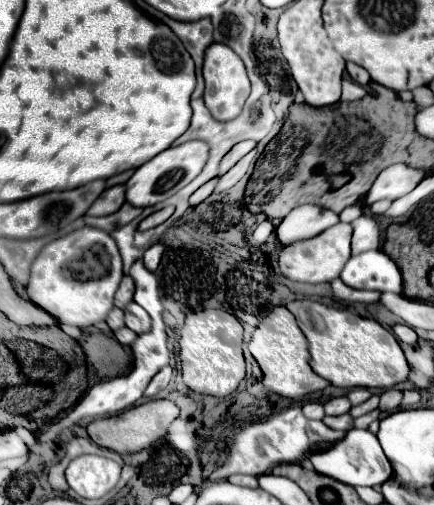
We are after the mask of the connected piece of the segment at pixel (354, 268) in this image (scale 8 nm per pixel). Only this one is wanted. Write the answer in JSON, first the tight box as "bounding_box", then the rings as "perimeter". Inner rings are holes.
{"bounding_box":[340,249,404,293],"perimeter":[[[380,249],[350,257],[342,269],[340,279],[354,289],[372,289],[372,291],[382,291],[382,293],[404,291],[400,269]]]}

